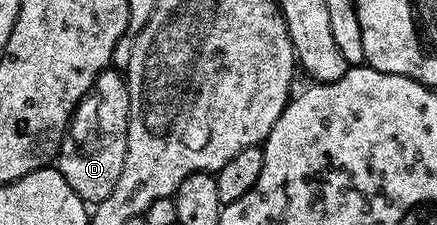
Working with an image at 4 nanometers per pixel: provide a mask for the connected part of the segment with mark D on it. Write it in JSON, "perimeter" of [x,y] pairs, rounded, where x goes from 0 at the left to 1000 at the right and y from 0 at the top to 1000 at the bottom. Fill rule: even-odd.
{"perimeter":[[[254,293],[240,302],[220,351],[217,427],[220,556],[211,569],[211,604],[188,609],[158,676],[140,671],[124,716],[126,742],[137,751],[142,791],[160,809],[169,862],[178,862],[211,916],[252,880],[261,827],[270,827],[270,791],[279,773],[279,720],[288,720],[297,436],[286,324]]]}

